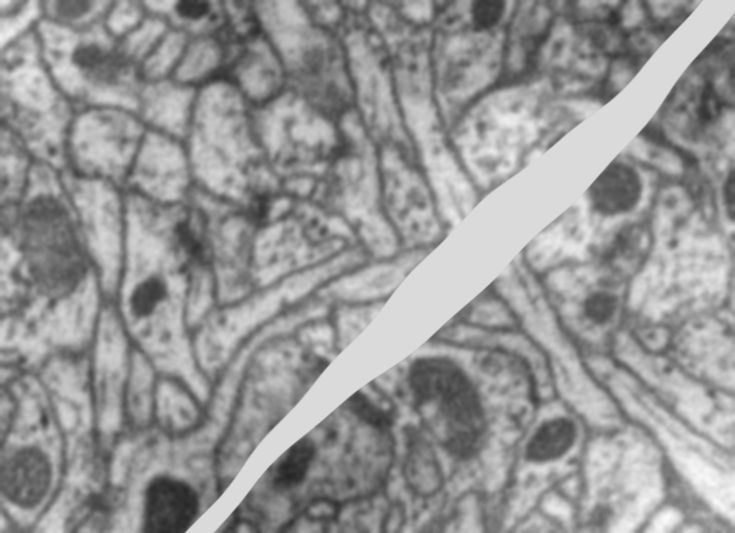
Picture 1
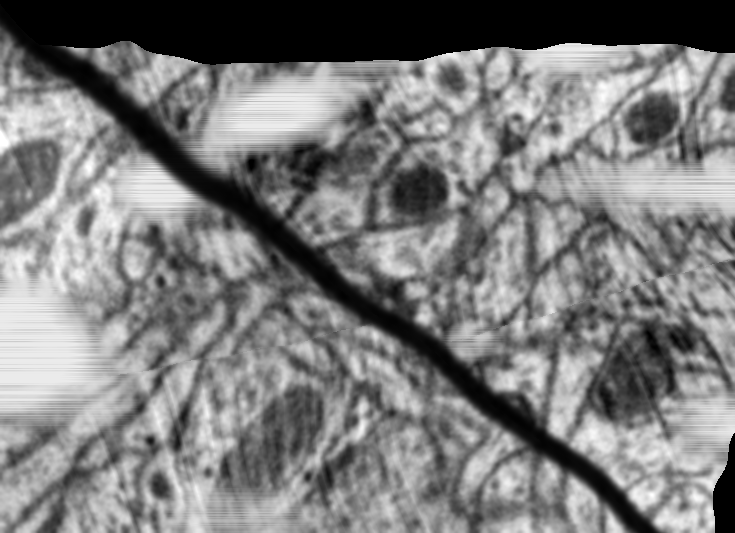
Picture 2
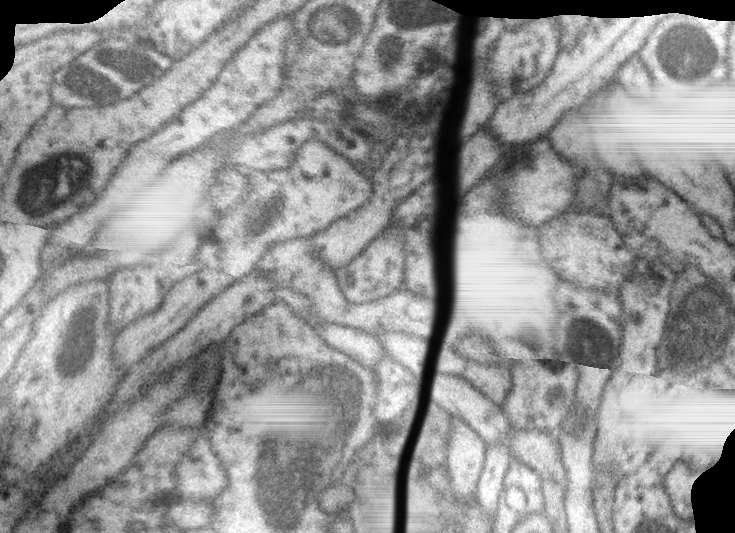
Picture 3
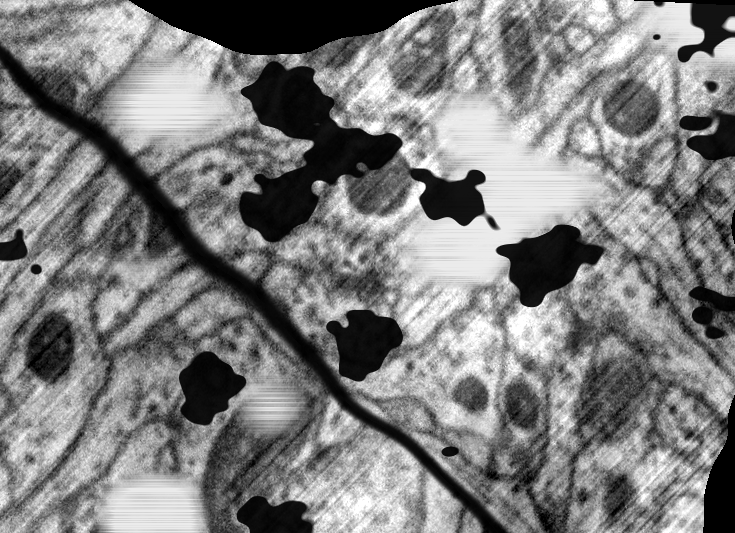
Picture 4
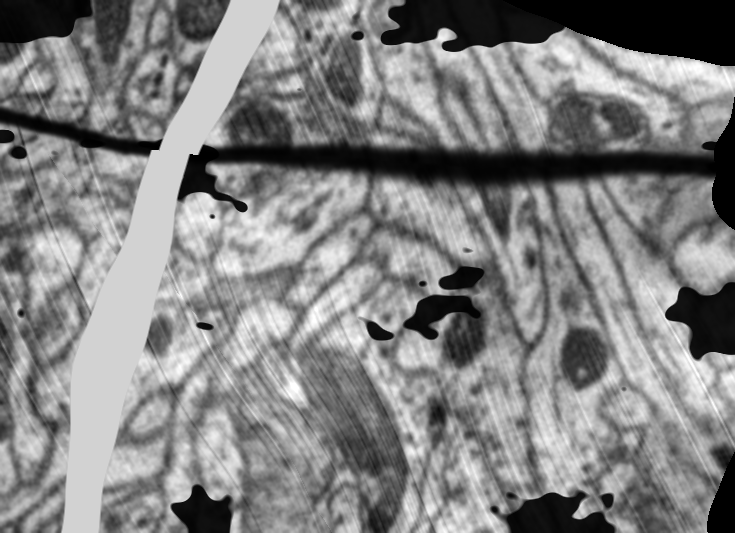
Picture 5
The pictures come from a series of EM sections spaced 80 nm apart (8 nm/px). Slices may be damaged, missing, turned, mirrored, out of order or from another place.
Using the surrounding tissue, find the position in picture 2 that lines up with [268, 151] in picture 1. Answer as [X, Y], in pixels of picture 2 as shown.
[471, 261]

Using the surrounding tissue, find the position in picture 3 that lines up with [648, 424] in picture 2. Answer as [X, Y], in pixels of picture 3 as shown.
[715, 373]

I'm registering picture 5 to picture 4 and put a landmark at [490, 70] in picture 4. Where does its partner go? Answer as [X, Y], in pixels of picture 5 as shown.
[139, 9]

